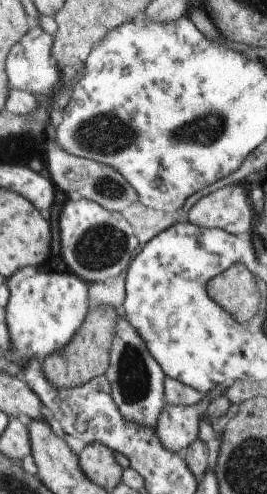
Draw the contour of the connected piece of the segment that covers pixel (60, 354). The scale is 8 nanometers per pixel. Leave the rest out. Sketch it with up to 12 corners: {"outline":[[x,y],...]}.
{"outline":[[89,307],[71,341],[42,360],[55,387],[109,369],[122,311]]}

